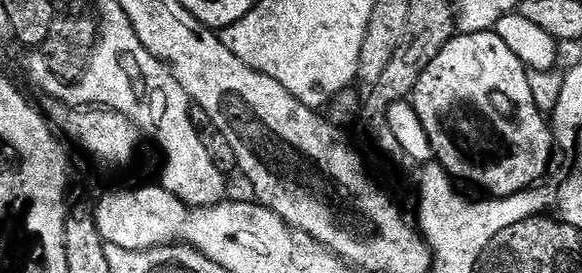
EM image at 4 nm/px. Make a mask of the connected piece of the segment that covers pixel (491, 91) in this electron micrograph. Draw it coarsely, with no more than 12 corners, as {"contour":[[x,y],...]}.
{"contour":[[497,31],[422,68],[434,160],[487,197],[545,174],[555,133]]}

